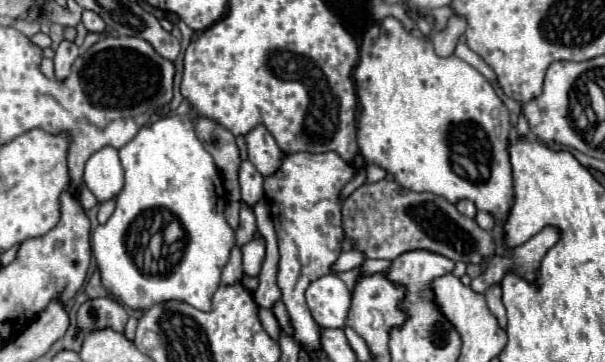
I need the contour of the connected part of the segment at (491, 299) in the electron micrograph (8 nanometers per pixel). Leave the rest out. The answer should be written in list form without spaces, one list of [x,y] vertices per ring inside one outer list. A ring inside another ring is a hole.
[[[497,285],[489,287],[485,297],[487,297],[487,305],[489,305],[491,313],[497,317],[501,329],[505,329],[507,327],[507,317],[505,317],[505,307],[503,307],[503,301],[501,301],[501,287],[497,287]]]

